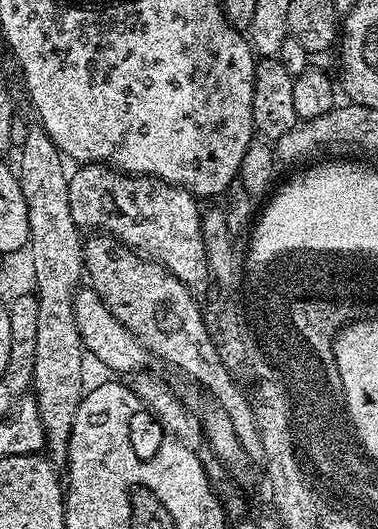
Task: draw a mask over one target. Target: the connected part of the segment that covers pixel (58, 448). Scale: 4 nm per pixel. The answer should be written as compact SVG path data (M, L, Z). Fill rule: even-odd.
M38 122L28 125L25 143L18 148L18 164L16 163L19 188L22 189L23 200L26 201L28 247L32 252L35 276L35 293L39 300L37 317L37 351L35 352L32 390L39 404L39 420L44 428L45 445L49 455L60 460L67 457L69 434L72 431L74 416L86 390L84 386L84 349L78 336L77 325L74 324L73 296L79 289L84 276L84 256L82 234L74 224L70 213L69 175L64 170L63 155L57 149L49 134Z

